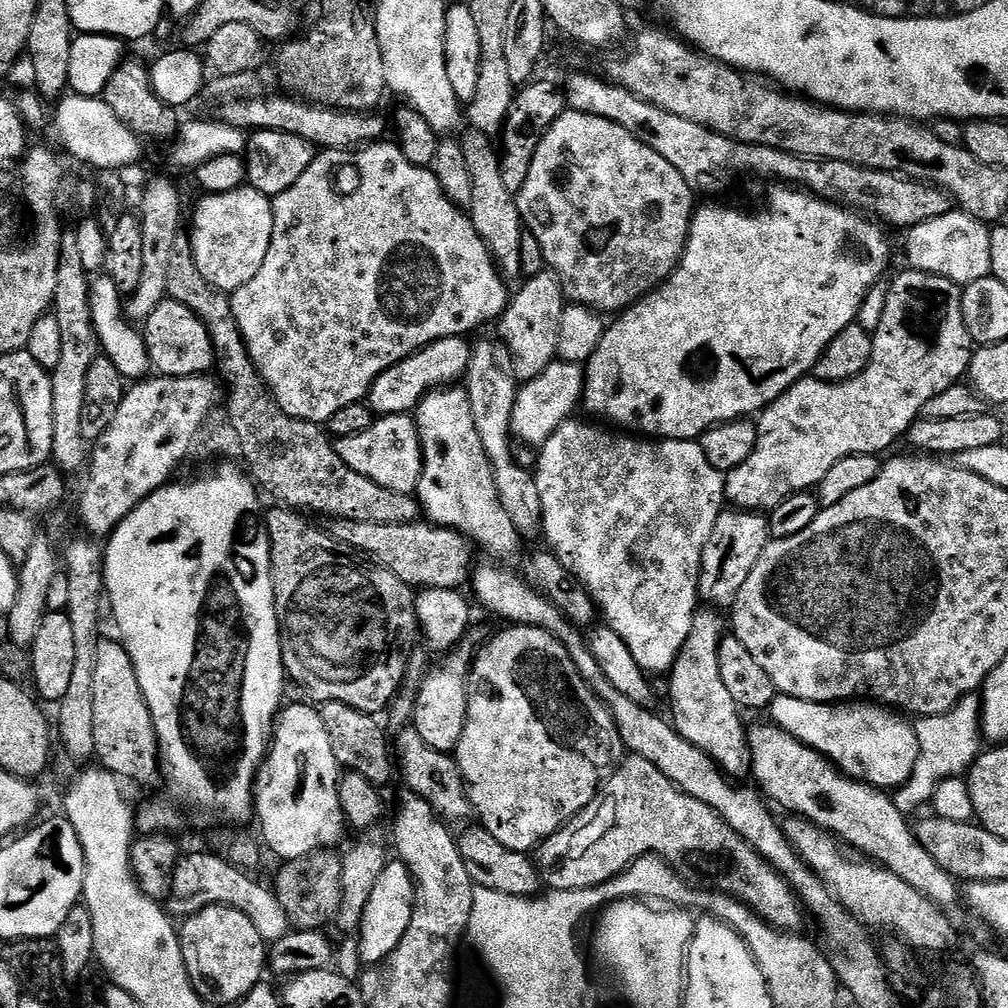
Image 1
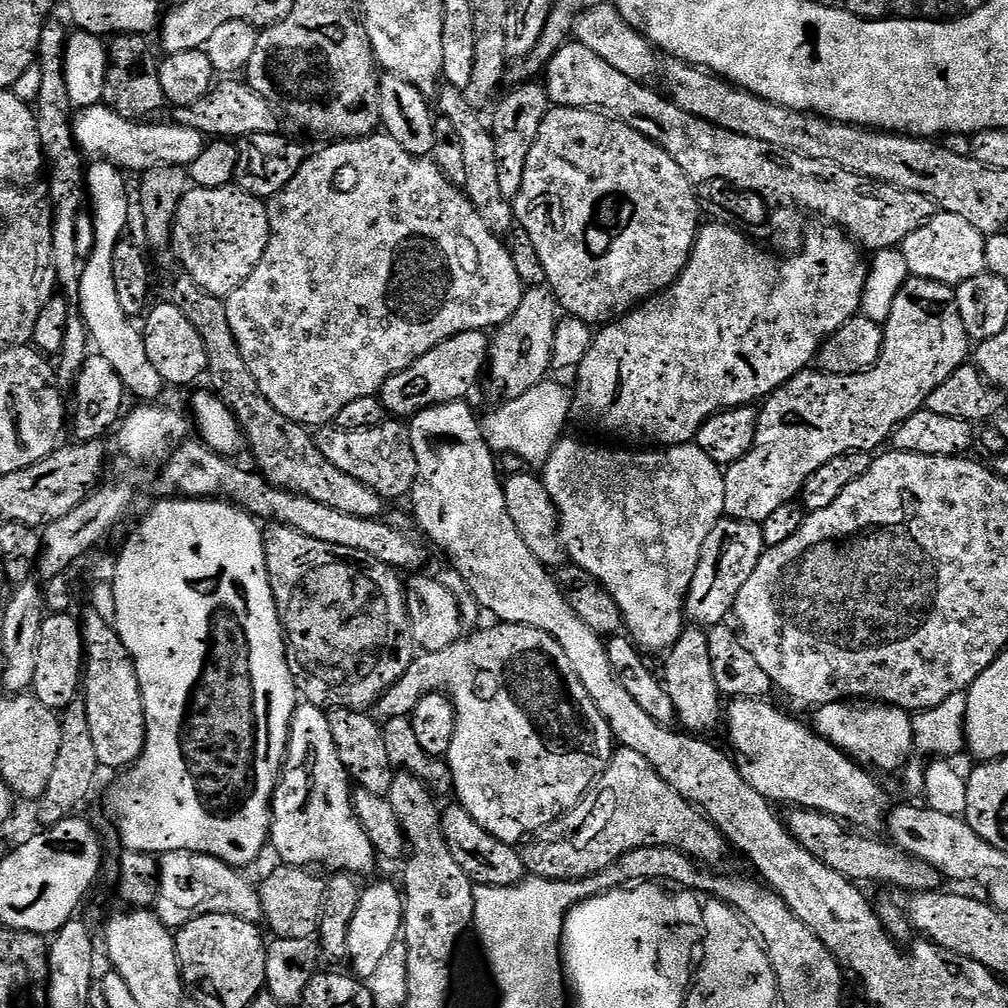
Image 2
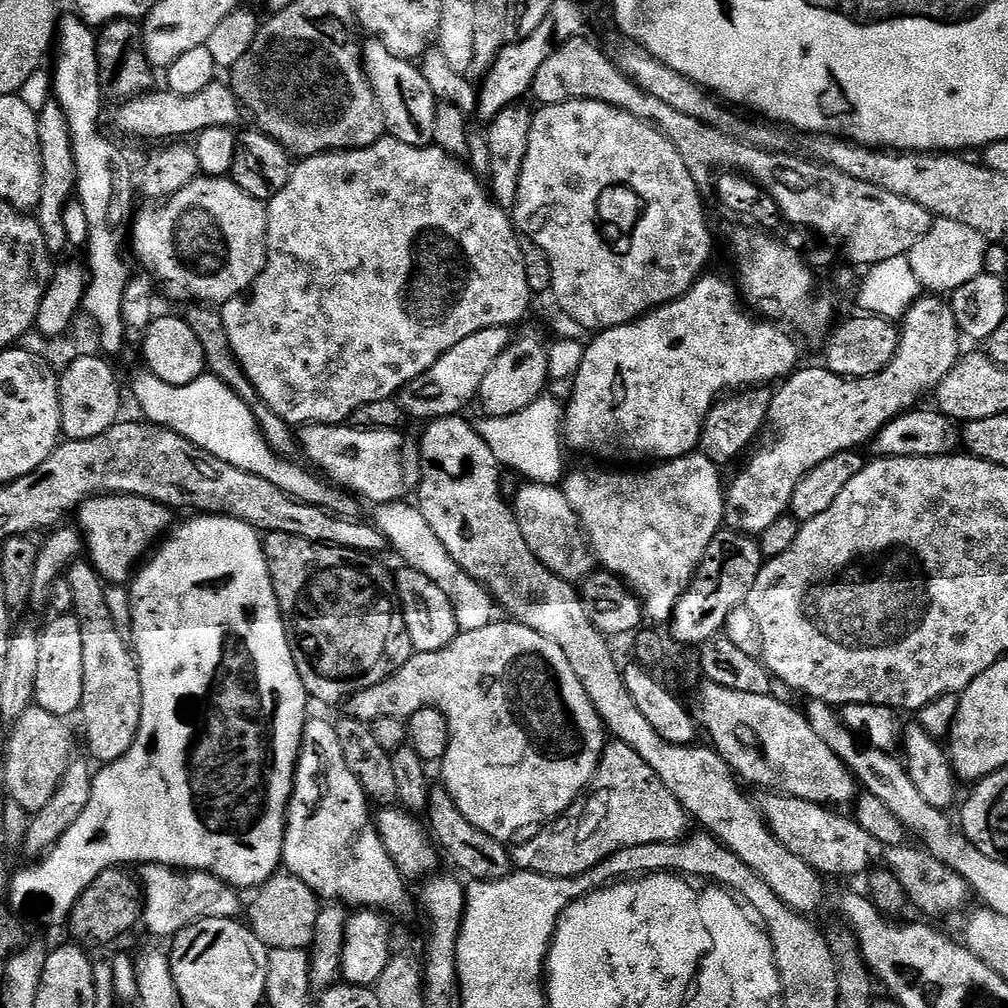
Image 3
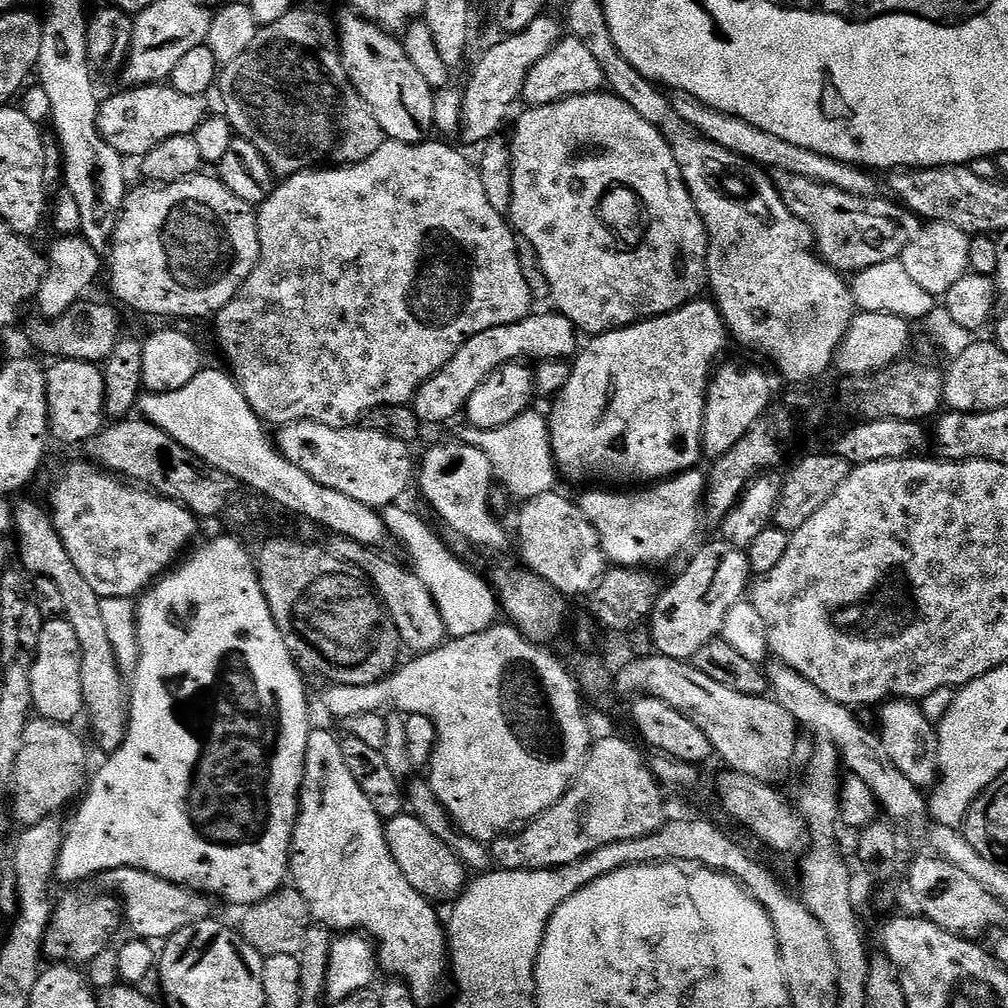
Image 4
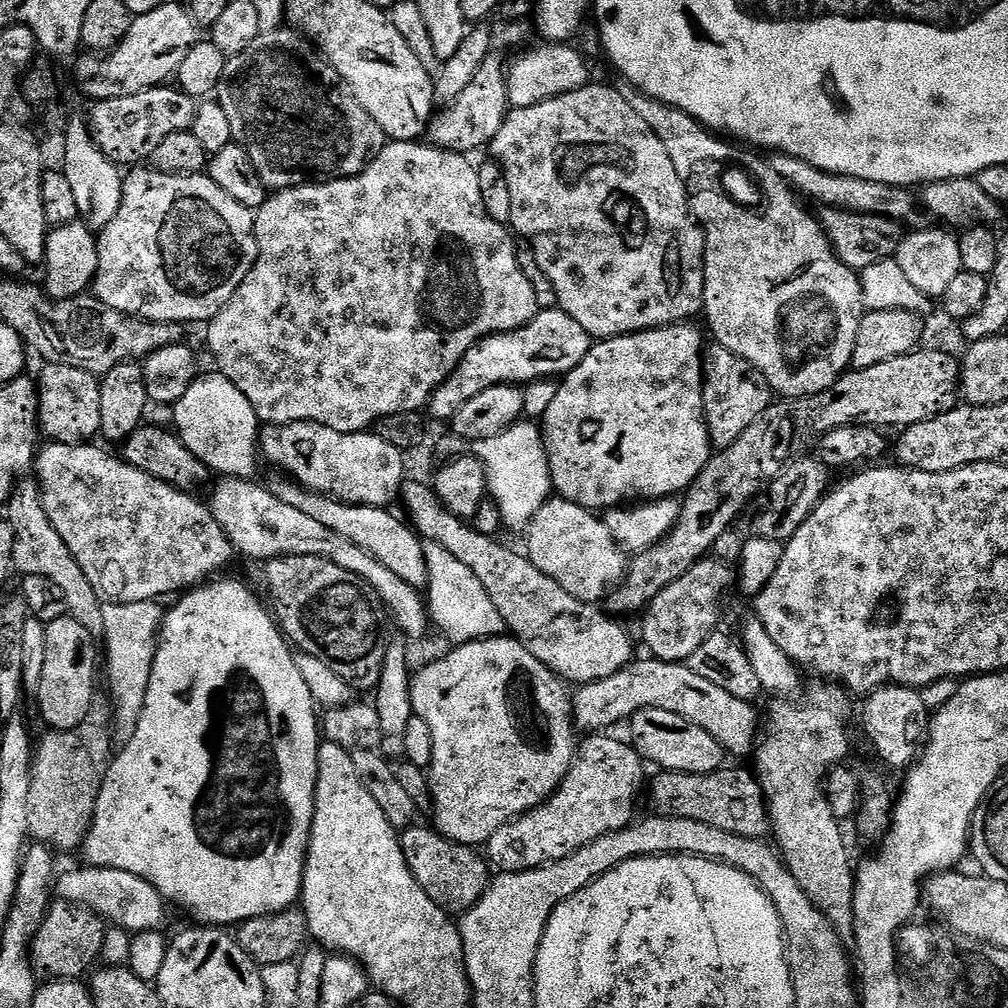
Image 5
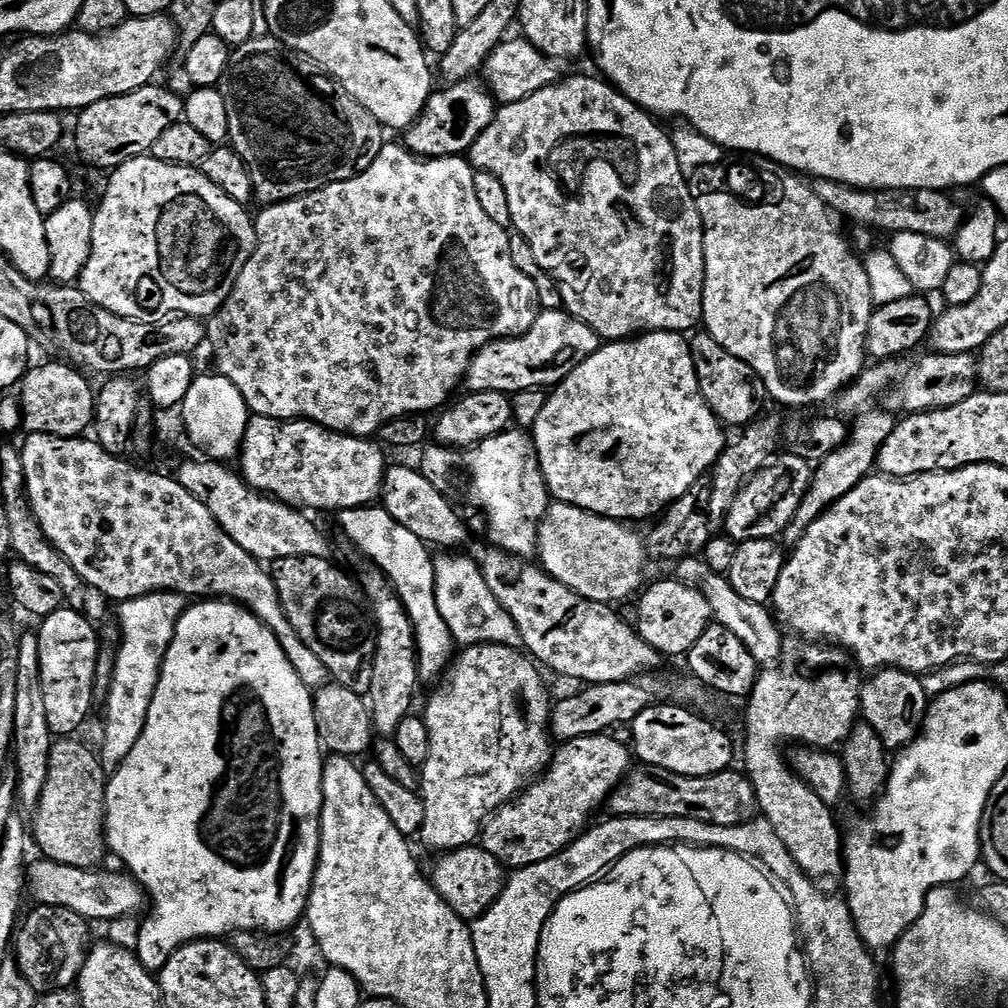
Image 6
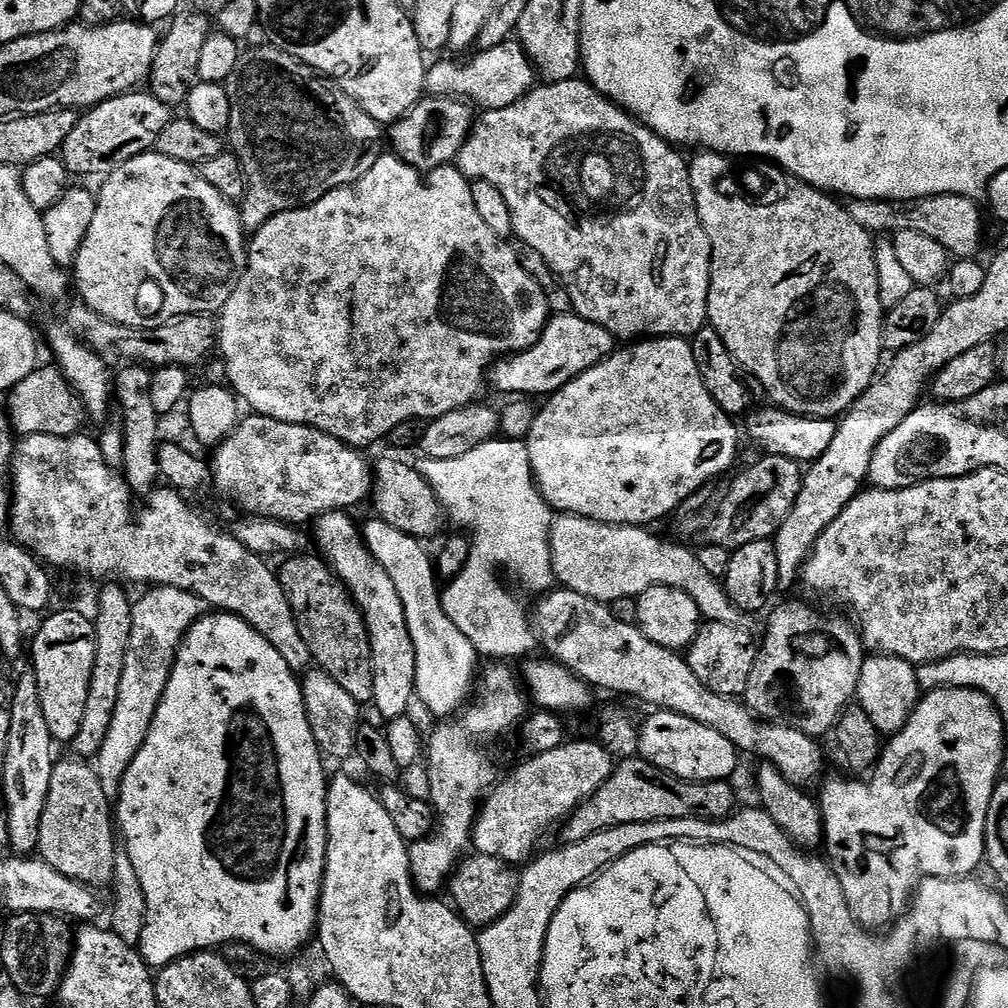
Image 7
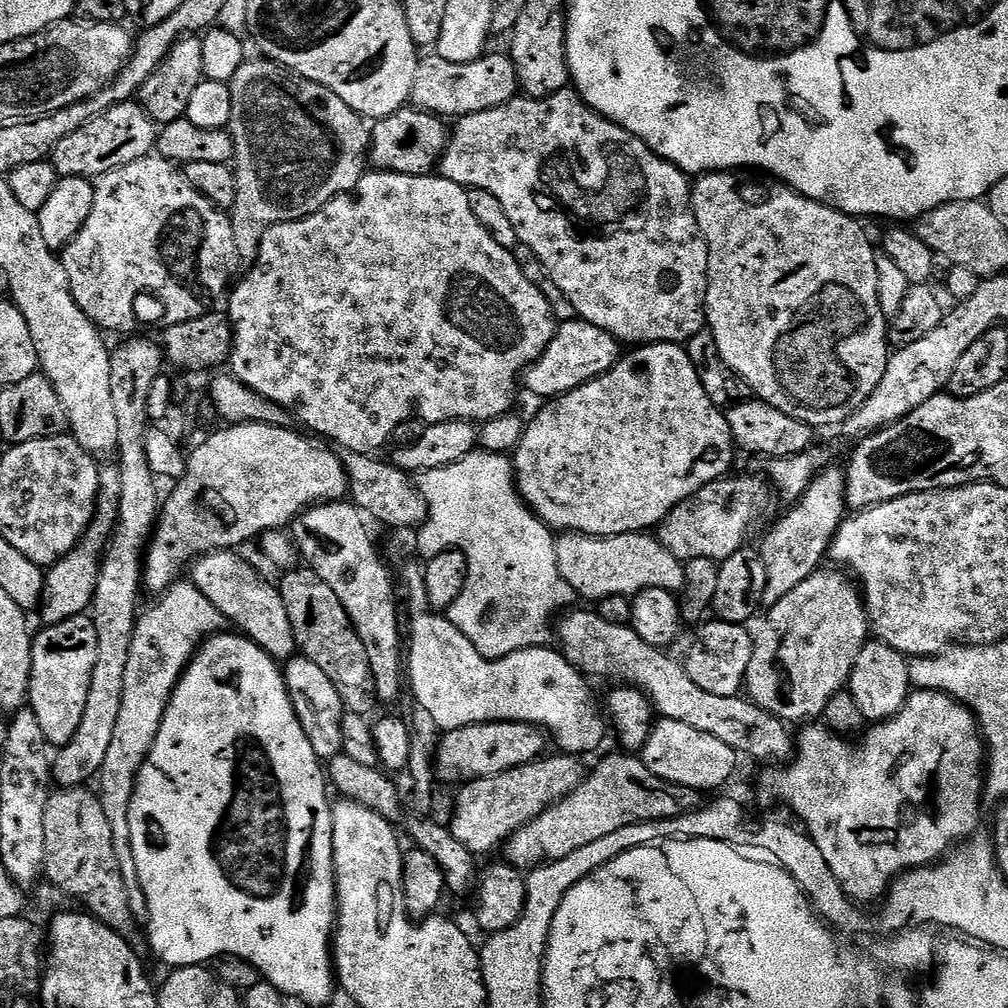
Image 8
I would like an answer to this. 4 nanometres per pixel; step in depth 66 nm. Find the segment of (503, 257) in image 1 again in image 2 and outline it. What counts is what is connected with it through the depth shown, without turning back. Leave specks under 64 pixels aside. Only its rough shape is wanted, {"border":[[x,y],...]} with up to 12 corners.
{"border":[[439,89],[438,112],[464,151],[464,195],[497,234],[514,228],[498,186],[491,127],[463,91]]}

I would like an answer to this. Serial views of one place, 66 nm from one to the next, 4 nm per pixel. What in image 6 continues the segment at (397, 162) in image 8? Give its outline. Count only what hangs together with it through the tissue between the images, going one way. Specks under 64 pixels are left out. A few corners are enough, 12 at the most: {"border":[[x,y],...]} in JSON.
{"border":[[475,79],[441,87],[403,133],[421,160],[467,154],[496,117]]}

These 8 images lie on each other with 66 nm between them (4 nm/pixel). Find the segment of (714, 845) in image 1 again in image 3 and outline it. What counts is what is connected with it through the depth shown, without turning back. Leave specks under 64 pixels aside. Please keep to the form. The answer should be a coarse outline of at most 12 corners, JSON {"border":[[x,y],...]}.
{"border":[[630,746],[585,796],[513,847],[570,878],[619,848],[682,840],[688,813]]}

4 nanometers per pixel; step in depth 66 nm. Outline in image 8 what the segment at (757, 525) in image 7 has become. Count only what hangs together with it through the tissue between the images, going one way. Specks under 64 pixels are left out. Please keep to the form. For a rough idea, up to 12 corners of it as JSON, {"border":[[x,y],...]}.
{"border":[[752,476],[721,478],[658,525],[682,562],[730,558],[768,508]]}

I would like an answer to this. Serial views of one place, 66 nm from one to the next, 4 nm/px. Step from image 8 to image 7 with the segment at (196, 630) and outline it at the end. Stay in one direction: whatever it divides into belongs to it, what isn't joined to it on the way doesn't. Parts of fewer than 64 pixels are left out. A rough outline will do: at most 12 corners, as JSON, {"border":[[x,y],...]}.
{"border":[[161,587],[132,606],[118,706],[94,758],[109,798],[134,762],[180,643],[202,615]]}

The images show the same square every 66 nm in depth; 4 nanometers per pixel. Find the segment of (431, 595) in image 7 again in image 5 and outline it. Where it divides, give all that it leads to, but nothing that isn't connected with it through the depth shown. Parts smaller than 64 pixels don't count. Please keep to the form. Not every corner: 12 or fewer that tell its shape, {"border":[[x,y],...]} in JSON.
{"border":[[267,481],[274,498],[423,589],[425,541],[388,508]]}

